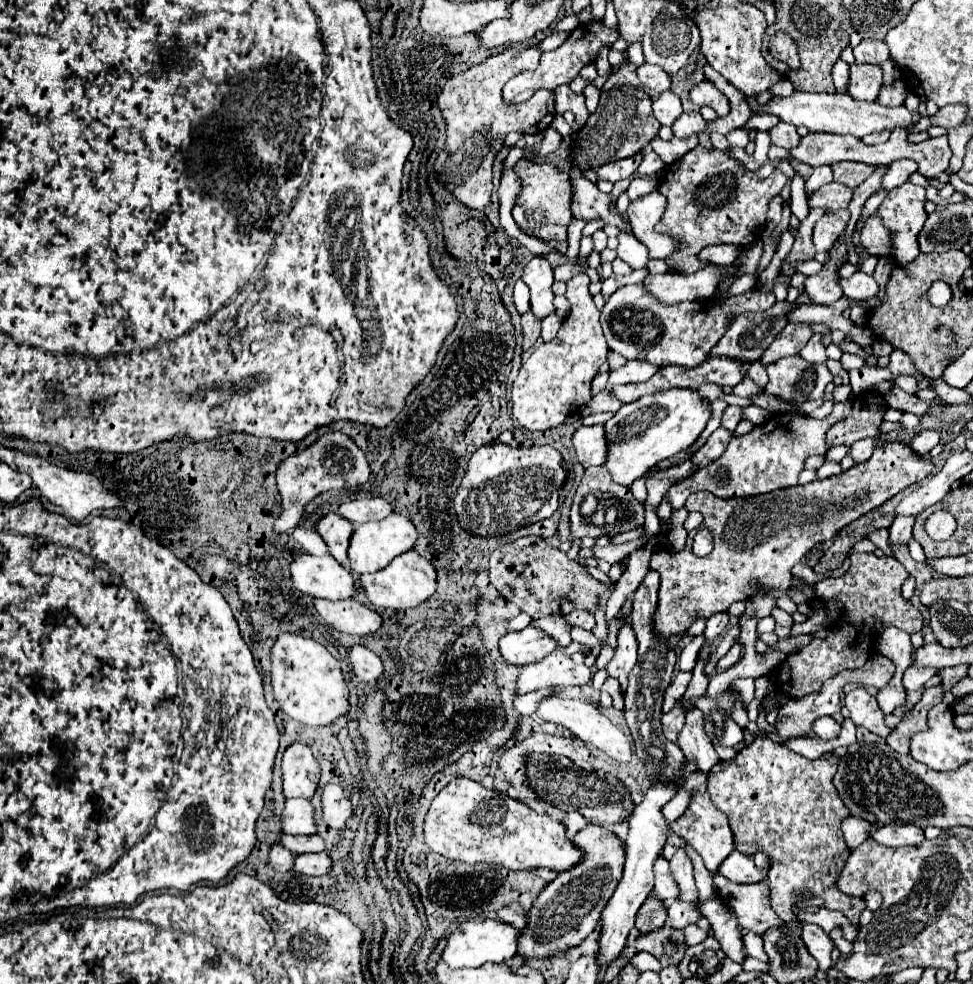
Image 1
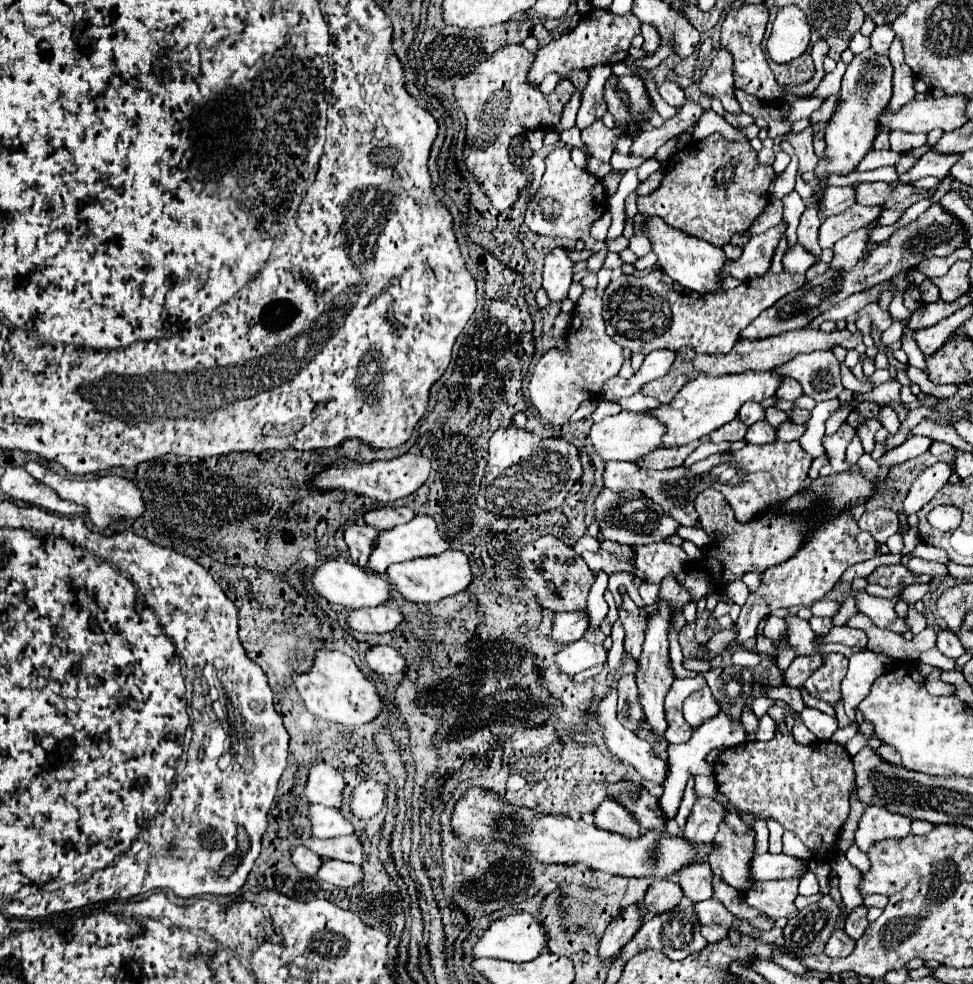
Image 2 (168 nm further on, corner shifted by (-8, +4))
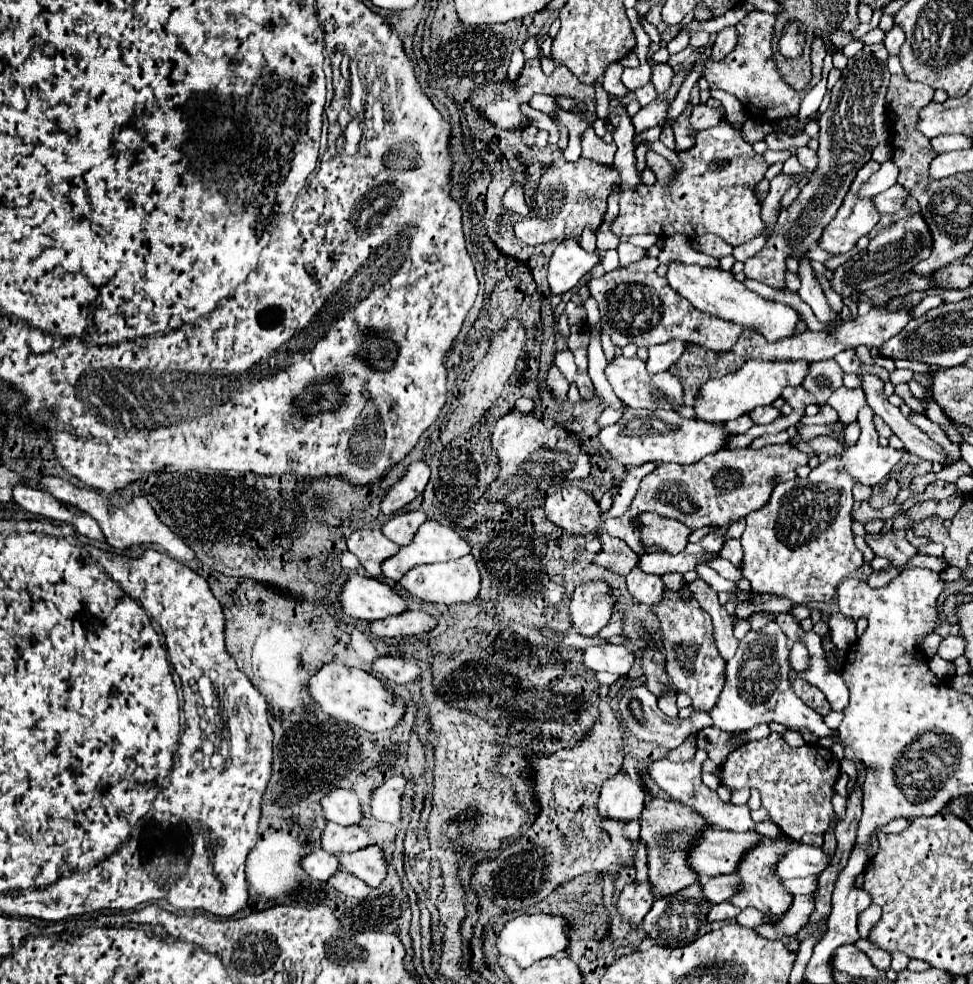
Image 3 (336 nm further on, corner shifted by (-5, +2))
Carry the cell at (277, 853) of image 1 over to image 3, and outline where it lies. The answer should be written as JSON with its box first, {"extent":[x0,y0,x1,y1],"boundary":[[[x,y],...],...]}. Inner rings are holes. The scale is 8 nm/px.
{"extent":[301,849,339,881],"boundary":[[[317,849],[301,859],[301,869],[305,873],[309,873],[311,879],[327,881],[339,869],[339,861],[333,855],[329,855],[327,851]]]}

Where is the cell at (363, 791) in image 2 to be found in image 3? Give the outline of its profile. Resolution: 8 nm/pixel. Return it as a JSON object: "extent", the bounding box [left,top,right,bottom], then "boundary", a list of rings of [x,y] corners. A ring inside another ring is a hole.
{"extent":[369,777,407,823],"boundary":[[[391,777],[383,785],[371,791],[369,797],[369,807],[371,815],[379,821],[387,823],[399,823],[401,813],[399,813],[399,799],[403,795],[403,789],[407,785],[405,777]]]}

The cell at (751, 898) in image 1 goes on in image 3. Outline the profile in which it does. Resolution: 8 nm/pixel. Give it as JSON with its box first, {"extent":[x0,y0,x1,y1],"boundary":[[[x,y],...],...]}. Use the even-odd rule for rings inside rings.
{"extent":[785,875,815,895],"boundary":[[[815,875],[813,877],[807,877],[807,879],[791,879],[791,881],[785,881],[785,889],[791,893],[791,895],[809,895],[815,891]]]}

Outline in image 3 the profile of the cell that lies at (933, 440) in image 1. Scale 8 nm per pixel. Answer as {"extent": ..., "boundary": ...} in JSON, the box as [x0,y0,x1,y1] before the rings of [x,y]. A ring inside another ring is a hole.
{"extent":[741,407,905,605],"boundary":[[[863,407],[859,411],[859,425],[861,425],[861,437],[855,447],[845,449],[841,457],[829,457],[825,463],[819,463],[805,479],[797,477],[793,481],[779,483],[769,499],[769,505],[765,509],[759,509],[757,513],[749,513],[745,517],[745,531],[741,535],[743,545],[743,575],[751,583],[751,591],[755,595],[771,595],[771,597],[787,597],[793,603],[809,605],[809,603],[823,603],[831,601],[835,595],[835,589],[841,579],[845,579],[851,571],[859,569],[863,565],[863,555],[853,543],[853,531],[851,531],[851,487],[855,481],[863,485],[875,485],[883,477],[891,473],[891,469],[899,463],[905,449],[893,449],[893,447],[880,447],[879,435],[873,423],[874,413],[870,407]]]}

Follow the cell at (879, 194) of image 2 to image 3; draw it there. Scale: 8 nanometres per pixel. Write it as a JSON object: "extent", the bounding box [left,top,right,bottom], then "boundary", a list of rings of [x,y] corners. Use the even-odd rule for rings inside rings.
{"extent":[873,185,907,213],"boundary":[[[893,185],[887,191],[873,197],[873,203],[879,213],[895,213],[905,203],[907,191],[901,185]]]}

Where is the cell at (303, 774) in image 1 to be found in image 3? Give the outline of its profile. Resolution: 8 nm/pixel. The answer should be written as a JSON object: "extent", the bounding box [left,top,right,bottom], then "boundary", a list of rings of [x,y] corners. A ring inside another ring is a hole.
{"extent":[321,787,361,825],"boundary":[[[335,787],[329,795],[325,795],[321,801],[325,819],[335,821],[339,825],[357,825],[361,819],[361,805],[353,791]]]}

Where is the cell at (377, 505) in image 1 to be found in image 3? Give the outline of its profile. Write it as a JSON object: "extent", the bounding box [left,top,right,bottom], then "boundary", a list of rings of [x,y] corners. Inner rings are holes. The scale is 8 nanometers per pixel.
{"extent":[381,511,427,545],"boundary":[[[409,511],[409,513],[399,513],[391,519],[387,519],[381,525],[381,533],[391,539],[397,545],[407,545],[417,531],[417,527],[427,519],[423,511]]]}

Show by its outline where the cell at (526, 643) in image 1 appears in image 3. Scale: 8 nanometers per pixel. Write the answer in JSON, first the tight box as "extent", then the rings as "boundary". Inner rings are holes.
{"extent":[571,581,613,637],"boundary":[[[595,581],[579,585],[571,599],[571,625],[577,633],[585,637],[595,637],[607,623],[613,613],[611,589],[607,583]]]}

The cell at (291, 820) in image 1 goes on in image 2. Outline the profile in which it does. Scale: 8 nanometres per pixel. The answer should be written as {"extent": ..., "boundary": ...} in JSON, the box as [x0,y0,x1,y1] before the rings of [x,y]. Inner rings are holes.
{"extent":[310,805,354,839],"boundary":[[[310,805],[310,819],[312,819],[312,833],[318,839],[332,839],[332,837],[354,833],[352,823],[344,819],[338,809]]]}

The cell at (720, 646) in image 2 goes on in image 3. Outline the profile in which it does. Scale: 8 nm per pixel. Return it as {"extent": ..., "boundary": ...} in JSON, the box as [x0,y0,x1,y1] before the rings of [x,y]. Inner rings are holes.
{"extent":[747,613,771,631],"boundary":[[[753,613],[747,621],[751,623],[753,631],[759,631],[759,629],[763,629],[771,621],[771,613]]]}

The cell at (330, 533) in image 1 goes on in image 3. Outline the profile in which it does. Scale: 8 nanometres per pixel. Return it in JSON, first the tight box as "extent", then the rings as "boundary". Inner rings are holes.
{"extent":[347,529,399,577],"boundary":[[[361,529],[347,539],[347,549],[359,557],[369,577],[381,577],[381,561],[397,553],[399,545],[381,535],[379,529]]]}

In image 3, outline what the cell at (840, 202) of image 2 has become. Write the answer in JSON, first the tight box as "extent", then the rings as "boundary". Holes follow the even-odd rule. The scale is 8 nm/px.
{"extent":[857,161,897,197],"boundary":[[[885,161],[881,165],[881,169],[877,173],[873,173],[857,191],[857,197],[873,197],[885,189],[889,189],[891,185],[897,183],[897,167],[893,165],[893,161]]]}

